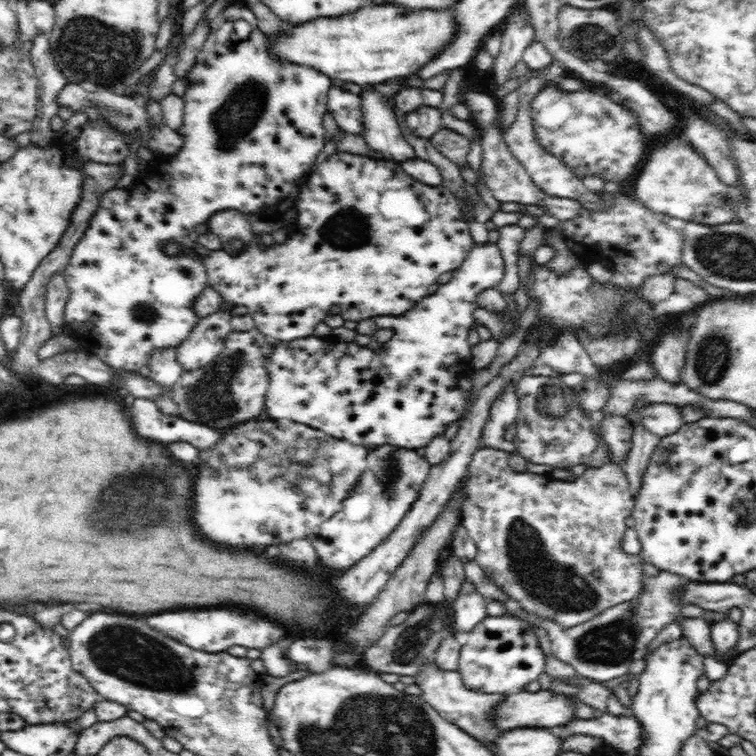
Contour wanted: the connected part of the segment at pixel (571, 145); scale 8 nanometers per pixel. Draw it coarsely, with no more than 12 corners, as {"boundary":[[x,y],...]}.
{"boundary":[[546,84],[530,104],[534,144],[608,188],[651,143],[600,90]]}

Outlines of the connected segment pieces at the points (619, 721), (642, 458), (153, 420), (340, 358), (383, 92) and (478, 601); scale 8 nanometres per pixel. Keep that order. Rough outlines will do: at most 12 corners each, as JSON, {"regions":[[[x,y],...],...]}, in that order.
{"regions":[[[606,711],[550,731],[562,740],[596,736],[619,752],[637,755],[647,735],[634,715]],[[634,424],[632,446],[621,465],[634,496],[661,438]],[[129,399],[140,437],[168,445],[189,442],[209,451],[220,430],[164,414],[154,401]],[[496,243],[374,351],[315,335],[268,356],[264,414],[416,450],[466,416]],[[400,79],[366,85],[360,134],[383,159],[415,159],[394,116]],[[470,580],[457,598],[452,629],[463,639],[482,620],[488,598]]]}

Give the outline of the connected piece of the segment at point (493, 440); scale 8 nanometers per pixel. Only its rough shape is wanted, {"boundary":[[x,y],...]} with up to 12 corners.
{"boundary":[[516,381],[490,405],[482,445],[509,453],[516,445],[503,439],[519,410]]}

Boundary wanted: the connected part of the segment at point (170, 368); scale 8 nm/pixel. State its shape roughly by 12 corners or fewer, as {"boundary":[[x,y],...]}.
{"boundary":[[177,347],[156,349],[149,378],[166,391],[180,378]]}

